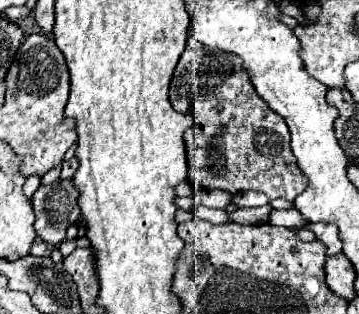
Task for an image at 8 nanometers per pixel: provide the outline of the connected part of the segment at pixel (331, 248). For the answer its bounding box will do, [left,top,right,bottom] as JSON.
[304,222,342,256]

